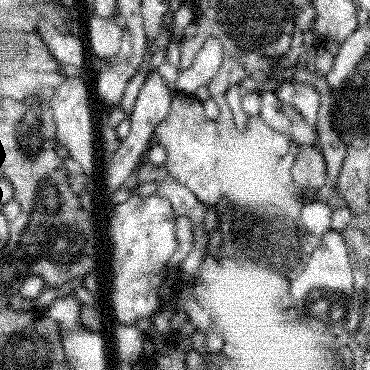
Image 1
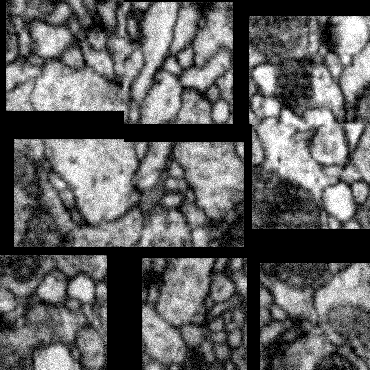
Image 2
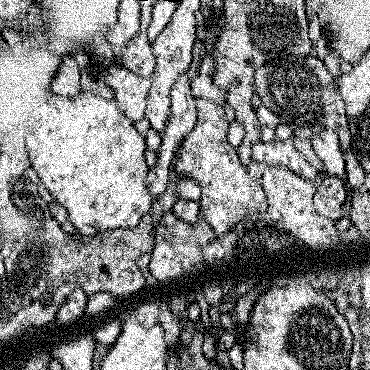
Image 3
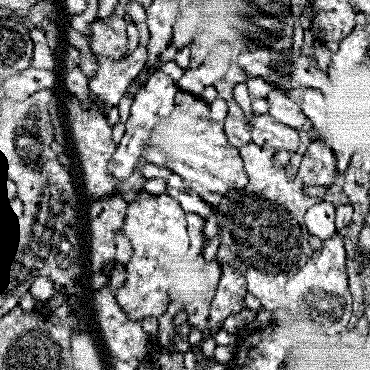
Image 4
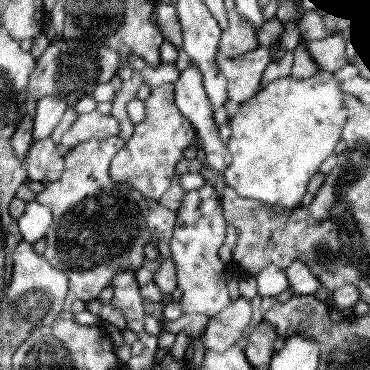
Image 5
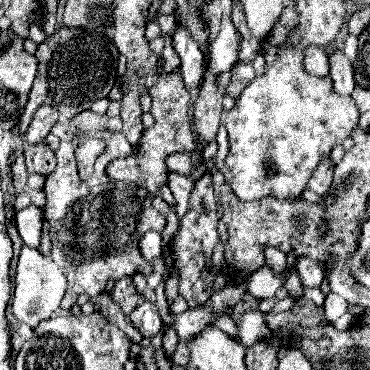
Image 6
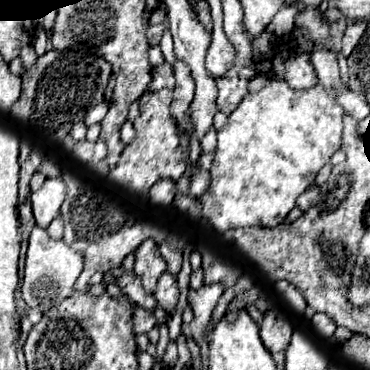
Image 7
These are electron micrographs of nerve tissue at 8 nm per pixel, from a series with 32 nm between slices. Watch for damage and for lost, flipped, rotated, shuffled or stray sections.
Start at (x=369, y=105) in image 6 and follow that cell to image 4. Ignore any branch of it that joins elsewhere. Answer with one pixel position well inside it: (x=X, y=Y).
(x=19, y=87)

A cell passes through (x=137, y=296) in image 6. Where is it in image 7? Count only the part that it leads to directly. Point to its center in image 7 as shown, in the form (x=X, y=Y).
(x=147, y=263)

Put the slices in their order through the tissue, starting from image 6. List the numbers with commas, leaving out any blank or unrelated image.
6, 7, 3, 5, 2, 4, 1

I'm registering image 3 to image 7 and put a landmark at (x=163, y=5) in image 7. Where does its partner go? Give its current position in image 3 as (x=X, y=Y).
(x=203, y=11)

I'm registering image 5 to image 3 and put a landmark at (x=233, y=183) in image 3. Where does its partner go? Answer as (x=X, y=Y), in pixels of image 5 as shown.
(x=141, y=155)

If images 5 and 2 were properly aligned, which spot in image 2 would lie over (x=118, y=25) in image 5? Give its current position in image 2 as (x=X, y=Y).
(x=253, y=41)

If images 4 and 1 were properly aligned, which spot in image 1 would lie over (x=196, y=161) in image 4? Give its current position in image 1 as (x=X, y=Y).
(x=192, y=161)

